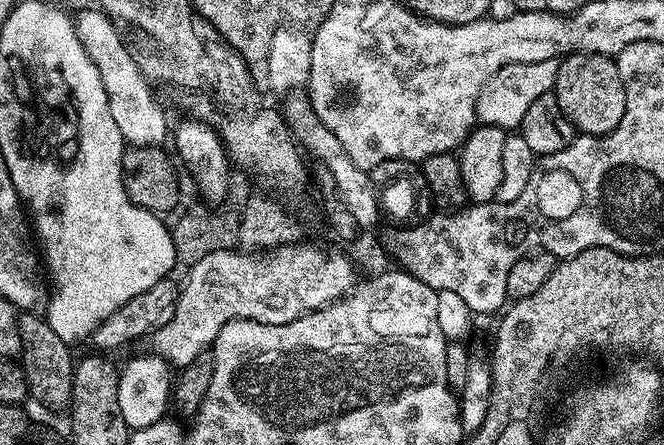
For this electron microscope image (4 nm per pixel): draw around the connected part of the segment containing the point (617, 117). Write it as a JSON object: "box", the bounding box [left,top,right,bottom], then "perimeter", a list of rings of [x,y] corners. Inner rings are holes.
{"box":[556,52,626,136],"perimeter":[[[573,52],[563,57],[556,70],[556,87],[558,106],[562,106],[562,114],[575,126],[577,133],[585,136],[604,136],[622,122],[622,114],[626,114],[626,94],[624,93],[625,77],[621,76],[615,59],[597,52]]]}

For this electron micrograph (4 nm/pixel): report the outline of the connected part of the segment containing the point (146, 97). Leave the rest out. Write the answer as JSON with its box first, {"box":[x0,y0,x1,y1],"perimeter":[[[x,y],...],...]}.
{"box":[74,6,170,146],"perimeter":[[[92,6],[92,8],[84,8],[80,13],[75,13],[74,16],[74,25],[76,27],[76,33],[78,34],[78,42],[82,42],[82,46],[86,50],[86,54],[90,58],[90,62],[94,62],[94,66],[98,70],[98,74],[102,78],[102,86],[106,90],[106,94],[108,95],[108,101],[110,102],[110,115],[114,118],[114,122],[118,122],[118,130],[122,130],[122,138],[129,144],[137,144],[138,146],[160,146],[165,142],[164,139],[169,139],[170,136],[170,124],[168,128],[168,120],[164,117],[164,112],[160,109],[160,104],[158,101],[152,97],[152,91],[154,91],[153,85],[145,79],[144,75],[140,70],[138,70],[138,66],[134,66],[134,58],[130,58],[130,50],[126,50],[126,46],[122,42],[122,38],[118,34],[118,30],[114,26],[114,22],[110,22],[110,18],[107,16],[105,12],[100,11],[99,7]]]}

